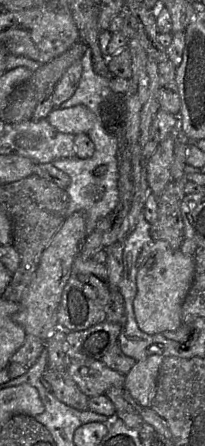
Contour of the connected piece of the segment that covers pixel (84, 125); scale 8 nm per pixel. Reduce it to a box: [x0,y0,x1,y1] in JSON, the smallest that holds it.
[46,105,95,134]

